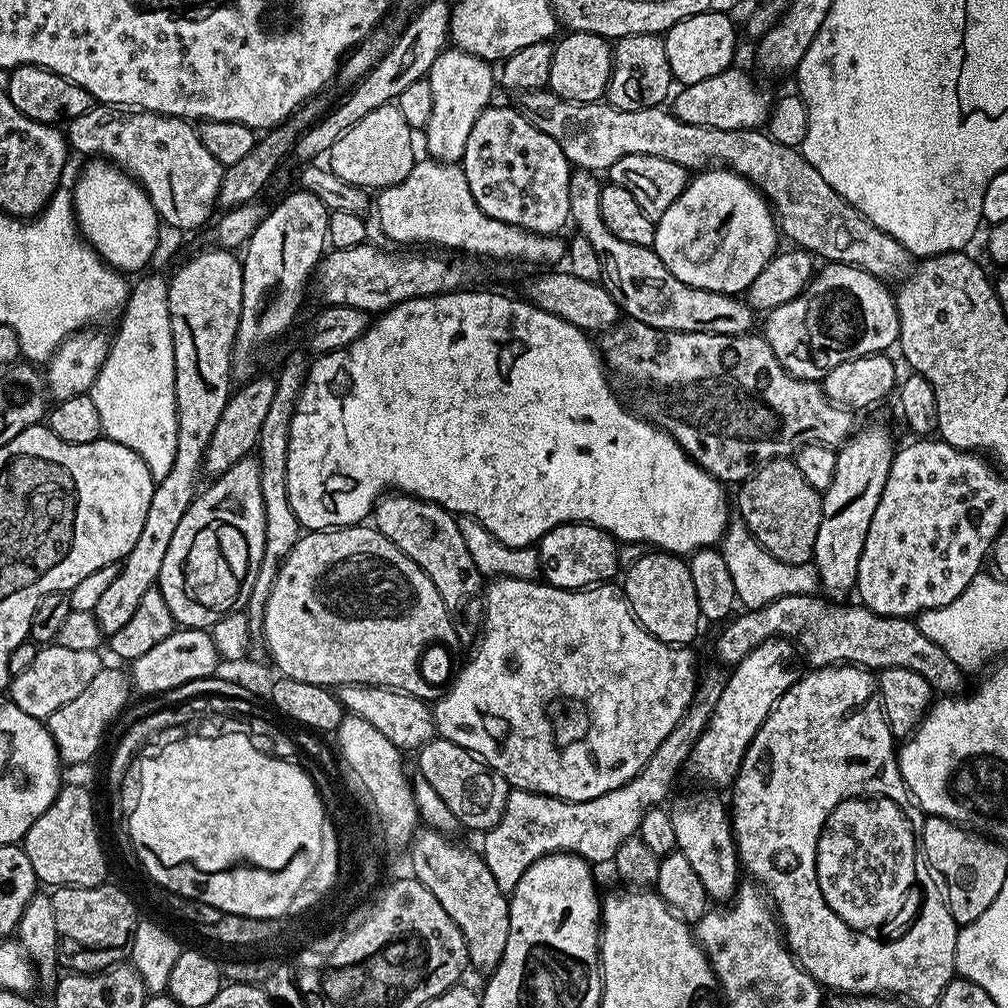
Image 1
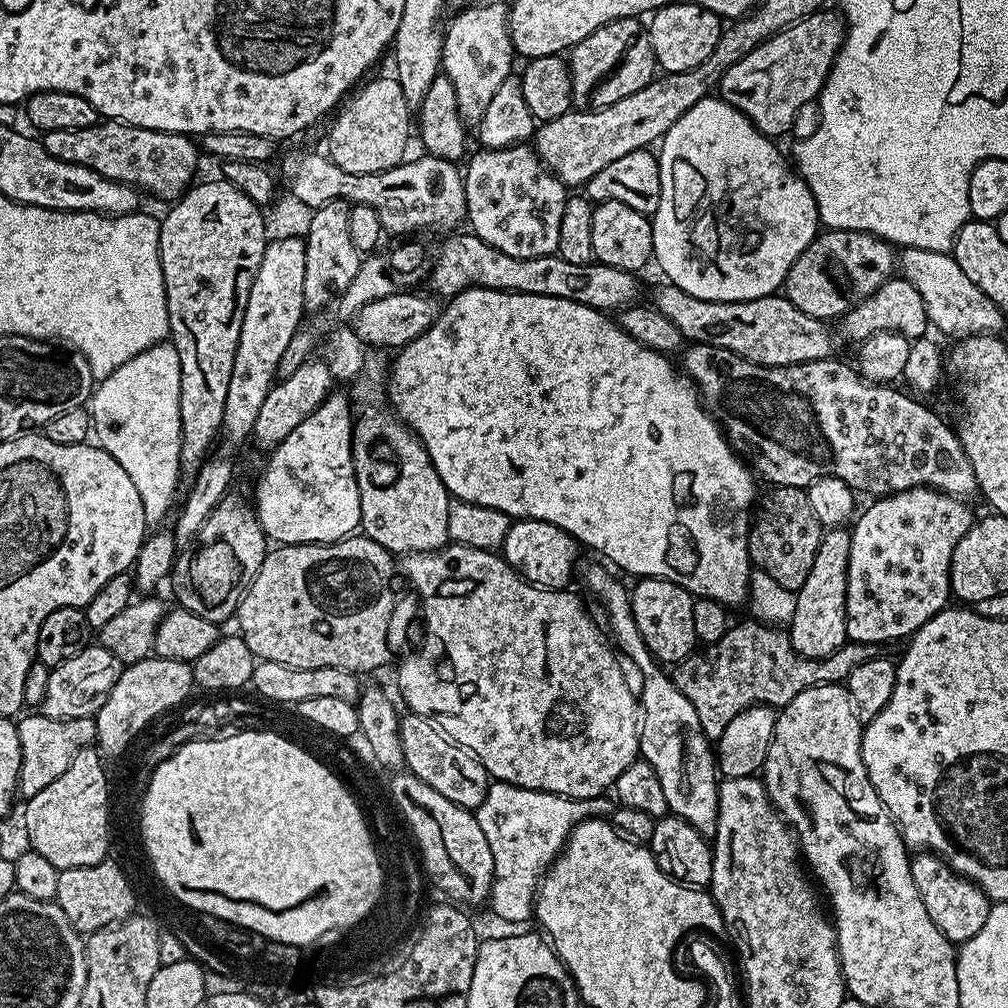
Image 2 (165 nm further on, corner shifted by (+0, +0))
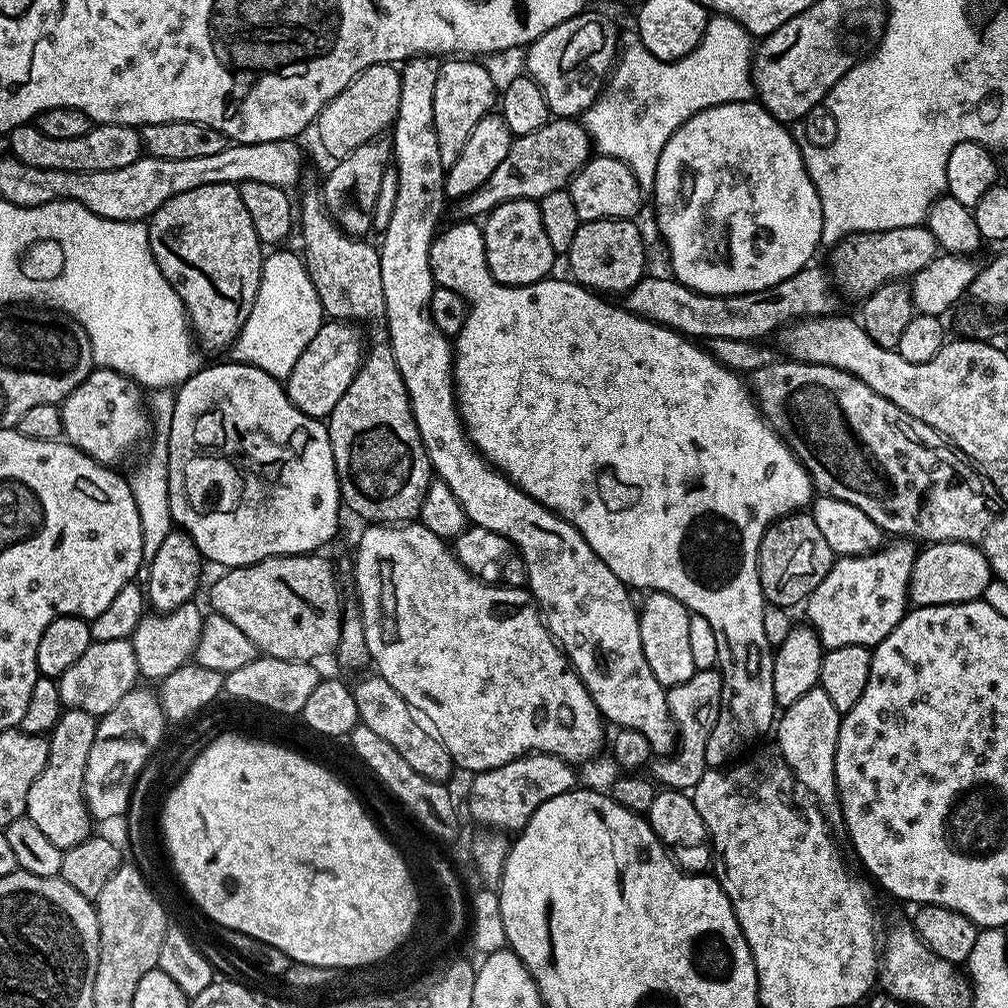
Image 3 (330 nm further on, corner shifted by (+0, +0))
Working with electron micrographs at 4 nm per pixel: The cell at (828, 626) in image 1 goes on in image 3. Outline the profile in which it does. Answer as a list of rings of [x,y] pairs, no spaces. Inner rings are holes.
[[[713,667],[697,671],[686,682],[670,690],[670,707],[672,720],[676,723],[678,743],[671,758],[657,759],[651,765],[650,776],[657,785],[664,788],[691,790],[696,787],[702,774],[708,771],[706,742],[710,742],[710,734],[714,734],[714,722],[718,722],[723,689],[724,677]]]

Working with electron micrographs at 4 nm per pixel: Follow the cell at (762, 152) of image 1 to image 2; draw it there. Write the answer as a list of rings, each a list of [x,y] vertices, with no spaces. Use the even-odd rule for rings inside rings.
[[[901,247],[898,252],[898,272],[918,294],[922,294],[922,306],[926,306],[929,325],[937,328],[944,336],[951,338],[963,338],[965,336],[982,336],[996,334],[1001,330],[1005,313],[970,278],[966,278],[962,266],[946,252],[934,250],[918,250],[917,248]]]

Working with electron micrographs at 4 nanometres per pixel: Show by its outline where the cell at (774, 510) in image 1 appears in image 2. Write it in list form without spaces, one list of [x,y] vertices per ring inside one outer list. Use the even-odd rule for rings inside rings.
[[[772,486],[769,492],[759,497],[754,508],[754,515],[750,520],[748,529],[748,558],[759,571],[770,574],[778,586],[782,586],[787,592],[795,594],[806,582],[806,574],[810,574],[810,566],[814,566],[814,554],[818,554],[822,529],[818,518],[814,518],[814,510],[810,510],[810,498],[803,488],[782,488]]]

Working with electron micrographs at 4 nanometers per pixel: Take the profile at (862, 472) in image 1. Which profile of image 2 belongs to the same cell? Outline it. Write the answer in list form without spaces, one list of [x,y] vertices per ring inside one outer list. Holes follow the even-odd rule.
[[[847,527],[827,529],[820,537],[814,566],[806,574],[806,582],[795,592],[796,605],[786,631],[794,650],[800,656],[821,660],[849,643],[846,630],[846,574],[850,562],[851,531]]]

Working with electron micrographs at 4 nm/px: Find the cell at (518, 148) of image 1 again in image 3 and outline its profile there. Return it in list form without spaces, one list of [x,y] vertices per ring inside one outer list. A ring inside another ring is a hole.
[[[537,201],[502,202],[487,214],[482,227],[488,269],[499,284],[509,284],[517,288],[549,279],[553,275],[552,263],[558,260],[558,255],[546,236]]]

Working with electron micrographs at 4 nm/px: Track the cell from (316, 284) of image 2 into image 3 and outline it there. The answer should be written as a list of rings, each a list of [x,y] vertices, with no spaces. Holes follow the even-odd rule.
[[[377,138],[350,150],[350,154],[339,157],[324,180],[322,195],[324,205],[334,222],[349,236],[367,237],[373,231],[372,219],[374,206],[378,206],[378,189],[382,183],[382,174],[386,166],[393,163],[392,141],[388,138]]]

